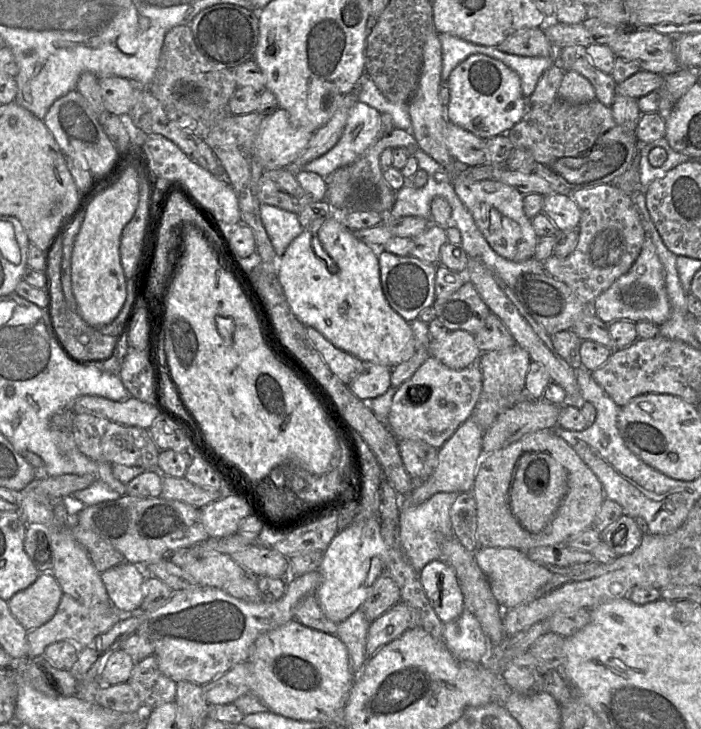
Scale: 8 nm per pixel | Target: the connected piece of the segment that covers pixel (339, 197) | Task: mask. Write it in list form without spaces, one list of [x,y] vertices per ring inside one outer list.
[[[395,128],[388,136],[377,140],[352,164],[339,167],[327,179],[326,200],[338,214],[349,210],[366,210],[388,214],[396,201],[396,192],[386,182],[380,165],[380,156],[386,148],[402,149],[409,156],[420,149],[411,132]]]

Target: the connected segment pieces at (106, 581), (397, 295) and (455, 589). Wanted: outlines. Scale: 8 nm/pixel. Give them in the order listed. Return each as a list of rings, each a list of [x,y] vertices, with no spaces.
[[[123,562],[100,574],[111,604],[119,612],[137,612],[143,600],[146,572],[140,566]]]
[[[378,250],[380,279],[383,293],[390,306],[407,322],[418,318],[420,312],[433,305],[435,296],[436,265],[413,256],[397,256]]]
[[[442,559],[433,560],[420,572],[421,583],[436,615],[444,623],[457,619],[464,610],[464,597],[452,567]]]

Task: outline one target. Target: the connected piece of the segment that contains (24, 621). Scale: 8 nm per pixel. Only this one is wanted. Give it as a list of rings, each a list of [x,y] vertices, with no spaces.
[[[40,572],[27,588],[7,602],[12,615],[27,630],[38,628],[56,613],[63,591],[50,572]]]

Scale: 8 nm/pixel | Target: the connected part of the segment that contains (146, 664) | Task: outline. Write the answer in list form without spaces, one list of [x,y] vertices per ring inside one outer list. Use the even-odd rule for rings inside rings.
[[[154,654],[135,663],[127,683],[137,693],[145,709],[153,709],[176,699],[176,682],[160,671]]]

